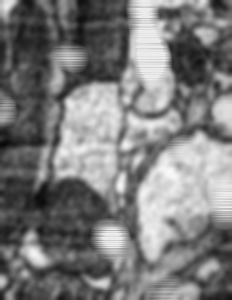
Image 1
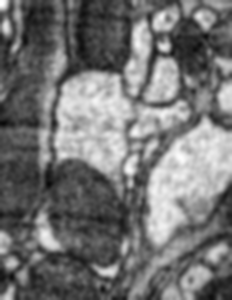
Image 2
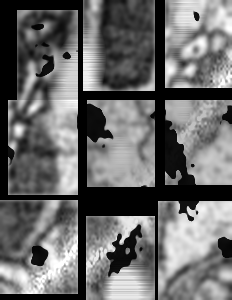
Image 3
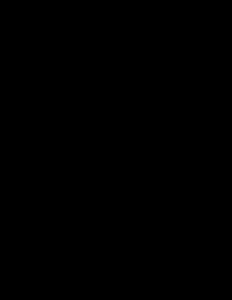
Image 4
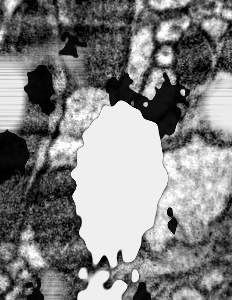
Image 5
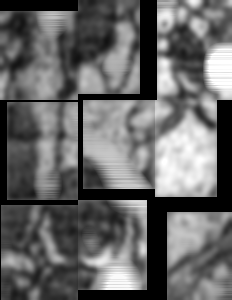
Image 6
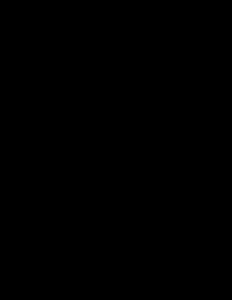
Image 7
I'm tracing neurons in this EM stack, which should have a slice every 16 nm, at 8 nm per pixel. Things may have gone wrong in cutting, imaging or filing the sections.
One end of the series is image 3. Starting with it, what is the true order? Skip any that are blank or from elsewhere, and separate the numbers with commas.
3, 6, 2, 1, 5

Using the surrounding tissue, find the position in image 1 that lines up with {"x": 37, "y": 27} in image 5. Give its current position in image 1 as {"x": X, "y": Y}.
{"x": 34, "y": 28}

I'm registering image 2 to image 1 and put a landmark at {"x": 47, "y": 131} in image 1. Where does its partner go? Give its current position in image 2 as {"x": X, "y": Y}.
{"x": 44, "y": 114}

